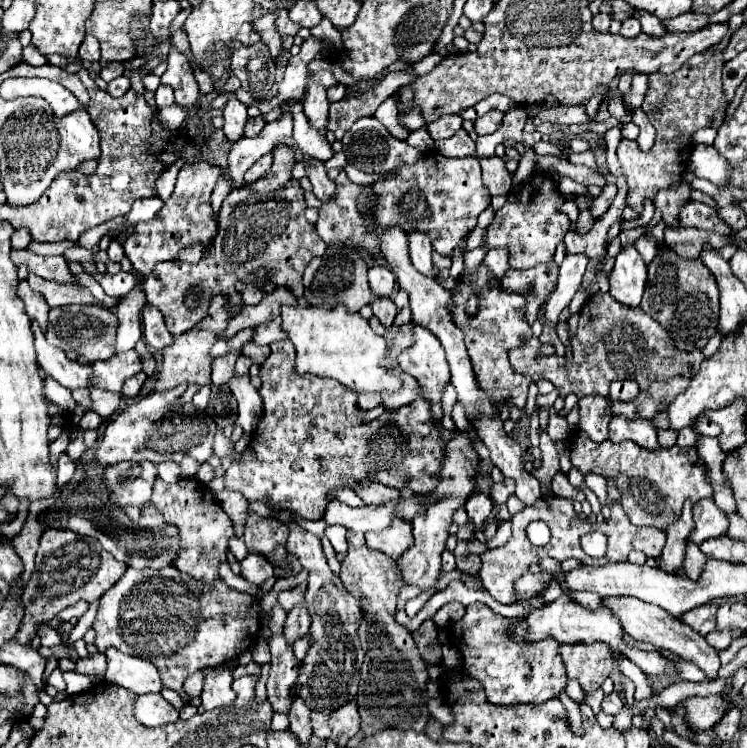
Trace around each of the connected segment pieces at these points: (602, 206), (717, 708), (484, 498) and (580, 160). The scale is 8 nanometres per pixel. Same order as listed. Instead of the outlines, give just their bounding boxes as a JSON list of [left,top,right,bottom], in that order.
[[589,184,617,220],[683,696,731,732],[465,494,493,528],[567,150,595,168]]

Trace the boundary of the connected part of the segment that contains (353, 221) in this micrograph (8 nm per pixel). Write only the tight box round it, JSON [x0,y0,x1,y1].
[315,170,379,254]

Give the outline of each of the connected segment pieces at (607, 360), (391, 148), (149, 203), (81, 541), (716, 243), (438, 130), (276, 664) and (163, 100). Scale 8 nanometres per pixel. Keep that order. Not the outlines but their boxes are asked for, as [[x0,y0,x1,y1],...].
[[509,294,703,398],[343,118,421,174],[107,198,163,238],[15,528,127,646],[664,227,731,259],[427,114,463,140],[267,634,299,712],[155,84,173,110]]

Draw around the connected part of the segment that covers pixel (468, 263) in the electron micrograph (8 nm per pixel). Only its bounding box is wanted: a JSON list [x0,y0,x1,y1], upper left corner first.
[464,246,485,272]

